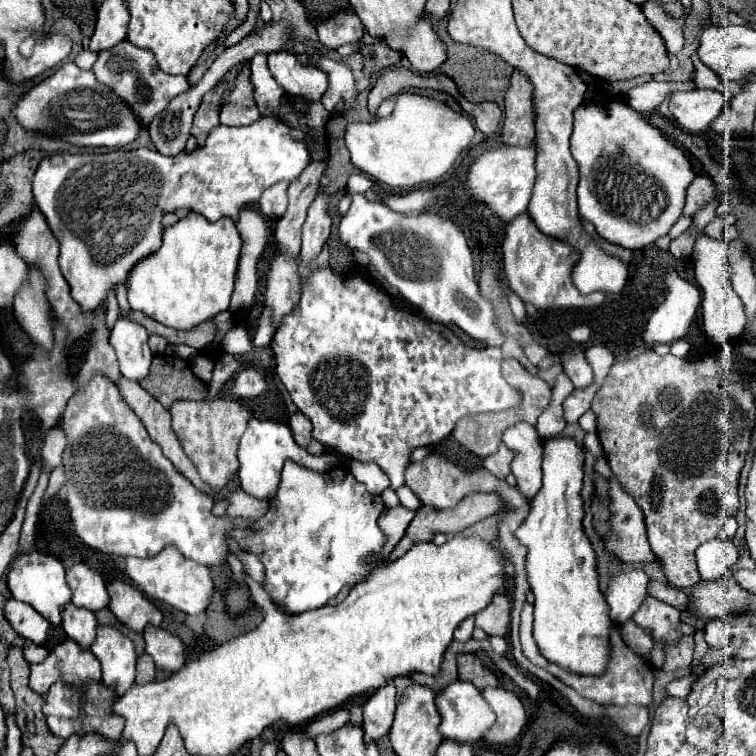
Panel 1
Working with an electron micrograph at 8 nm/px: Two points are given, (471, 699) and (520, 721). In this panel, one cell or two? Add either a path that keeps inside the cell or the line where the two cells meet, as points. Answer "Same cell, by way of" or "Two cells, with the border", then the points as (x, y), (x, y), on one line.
Two cells, with the border (481, 690), (482, 697), (495, 713), (494, 726), (486, 731), (482, 743)

